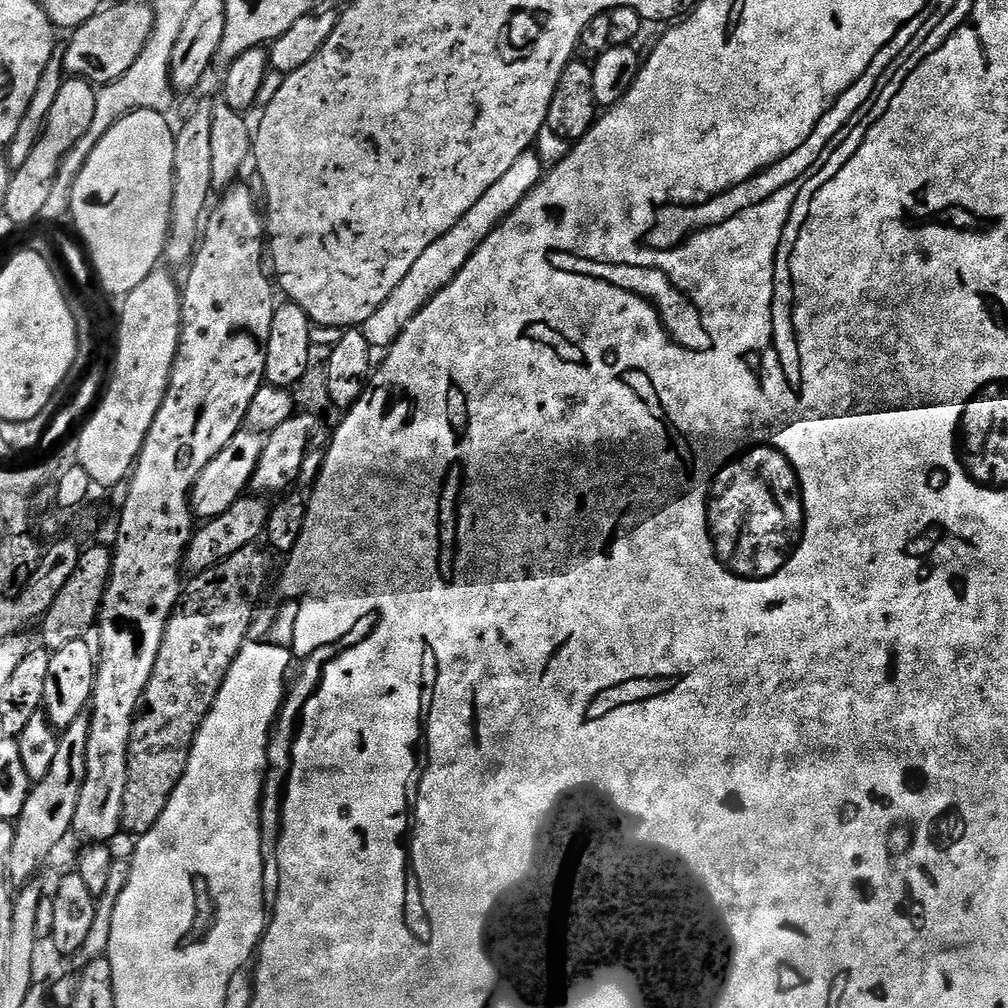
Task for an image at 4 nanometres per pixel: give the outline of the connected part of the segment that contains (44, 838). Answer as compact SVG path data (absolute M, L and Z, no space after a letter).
M81 714L70 722L68 728L59 733L58 751L54 754L54 763L50 765L50 771L46 773L46 778L35 781L26 798L26 806L22 806L22 814L16 819L13 849L6 861L6 872L11 883L16 886L23 886L33 879L32 876L48 859L52 856L52 851L63 842L72 832L74 822L74 810L78 810L78 794L82 794L82 782L86 782L86 748L90 742L90 722L91 715Z

